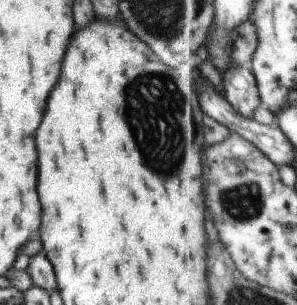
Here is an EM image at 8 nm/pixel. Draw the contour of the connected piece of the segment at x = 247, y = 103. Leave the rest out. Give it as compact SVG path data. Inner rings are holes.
M233 65L224 74L225 96L244 116L252 117L253 113L263 107L258 77L246 66Z

